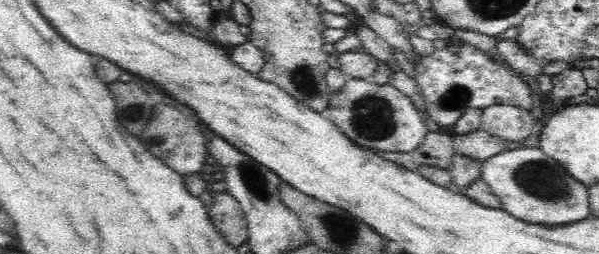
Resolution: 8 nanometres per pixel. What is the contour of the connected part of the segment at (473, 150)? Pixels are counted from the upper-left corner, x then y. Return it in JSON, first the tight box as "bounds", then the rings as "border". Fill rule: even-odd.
{"bounds":[453,129,511,161],"border":[[[479,129],[473,132],[453,136],[453,148],[458,155],[473,157],[480,161],[511,148],[511,141],[503,137],[493,136],[489,132]]]}

